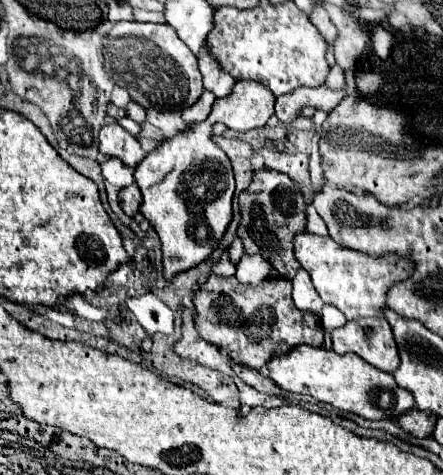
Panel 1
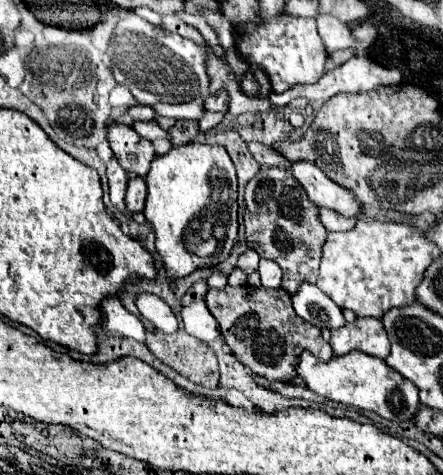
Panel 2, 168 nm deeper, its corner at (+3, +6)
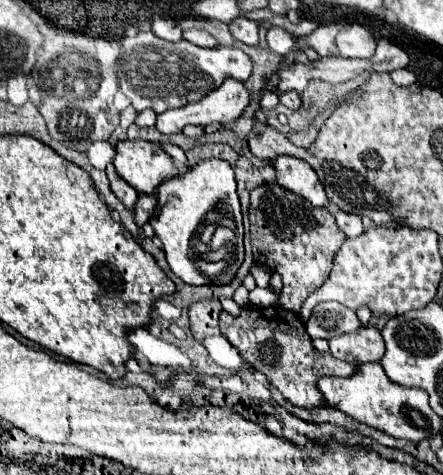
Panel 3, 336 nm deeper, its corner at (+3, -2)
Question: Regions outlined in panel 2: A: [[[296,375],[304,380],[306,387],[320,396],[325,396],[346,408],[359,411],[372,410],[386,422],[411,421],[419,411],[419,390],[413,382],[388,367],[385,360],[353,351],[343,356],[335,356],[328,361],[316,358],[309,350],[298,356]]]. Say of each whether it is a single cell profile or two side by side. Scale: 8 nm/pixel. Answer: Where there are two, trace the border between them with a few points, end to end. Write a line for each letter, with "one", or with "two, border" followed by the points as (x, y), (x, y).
A: one

